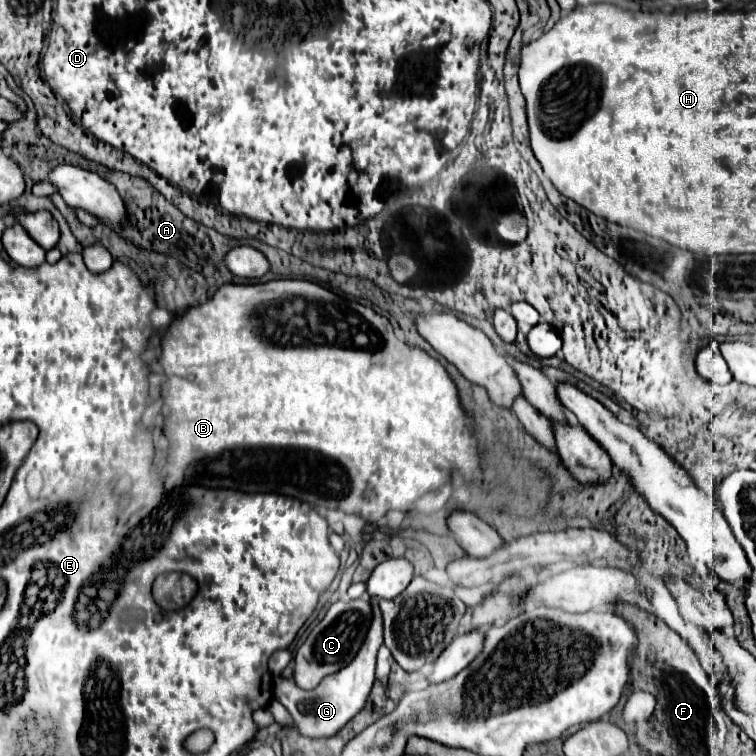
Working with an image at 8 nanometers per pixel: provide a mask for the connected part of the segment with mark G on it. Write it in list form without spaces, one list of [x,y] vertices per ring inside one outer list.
[[[372,602],[372,610],[374,610],[374,620],[368,630],[368,636],[366,636],[360,652],[356,654],[356,658],[346,668],[342,668],[336,674],[326,676],[314,690],[302,690],[292,680],[278,676],[278,692],[280,692],[278,702],[286,706],[286,710],[290,712],[290,716],[294,720],[294,726],[298,728],[298,732],[302,736],[308,736],[308,738],[336,736],[336,732],[340,732],[340,728],[344,728],[344,724],[348,724],[348,720],[352,720],[364,708],[364,704],[370,696],[372,684],[374,684],[376,654],[378,654],[378,648],[382,646],[380,610],[374,602]]]

